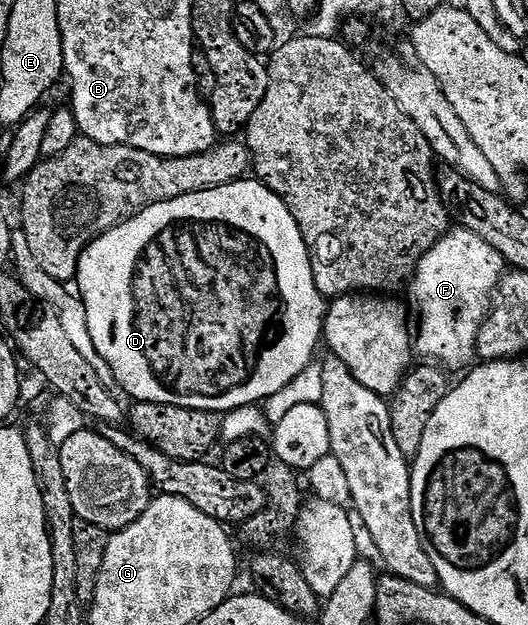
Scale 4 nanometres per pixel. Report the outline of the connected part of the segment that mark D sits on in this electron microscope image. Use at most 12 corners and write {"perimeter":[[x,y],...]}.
{"perimeter":[[255,177],[82,253],[138,403],[227,413],[314,363],[326,299]]}

